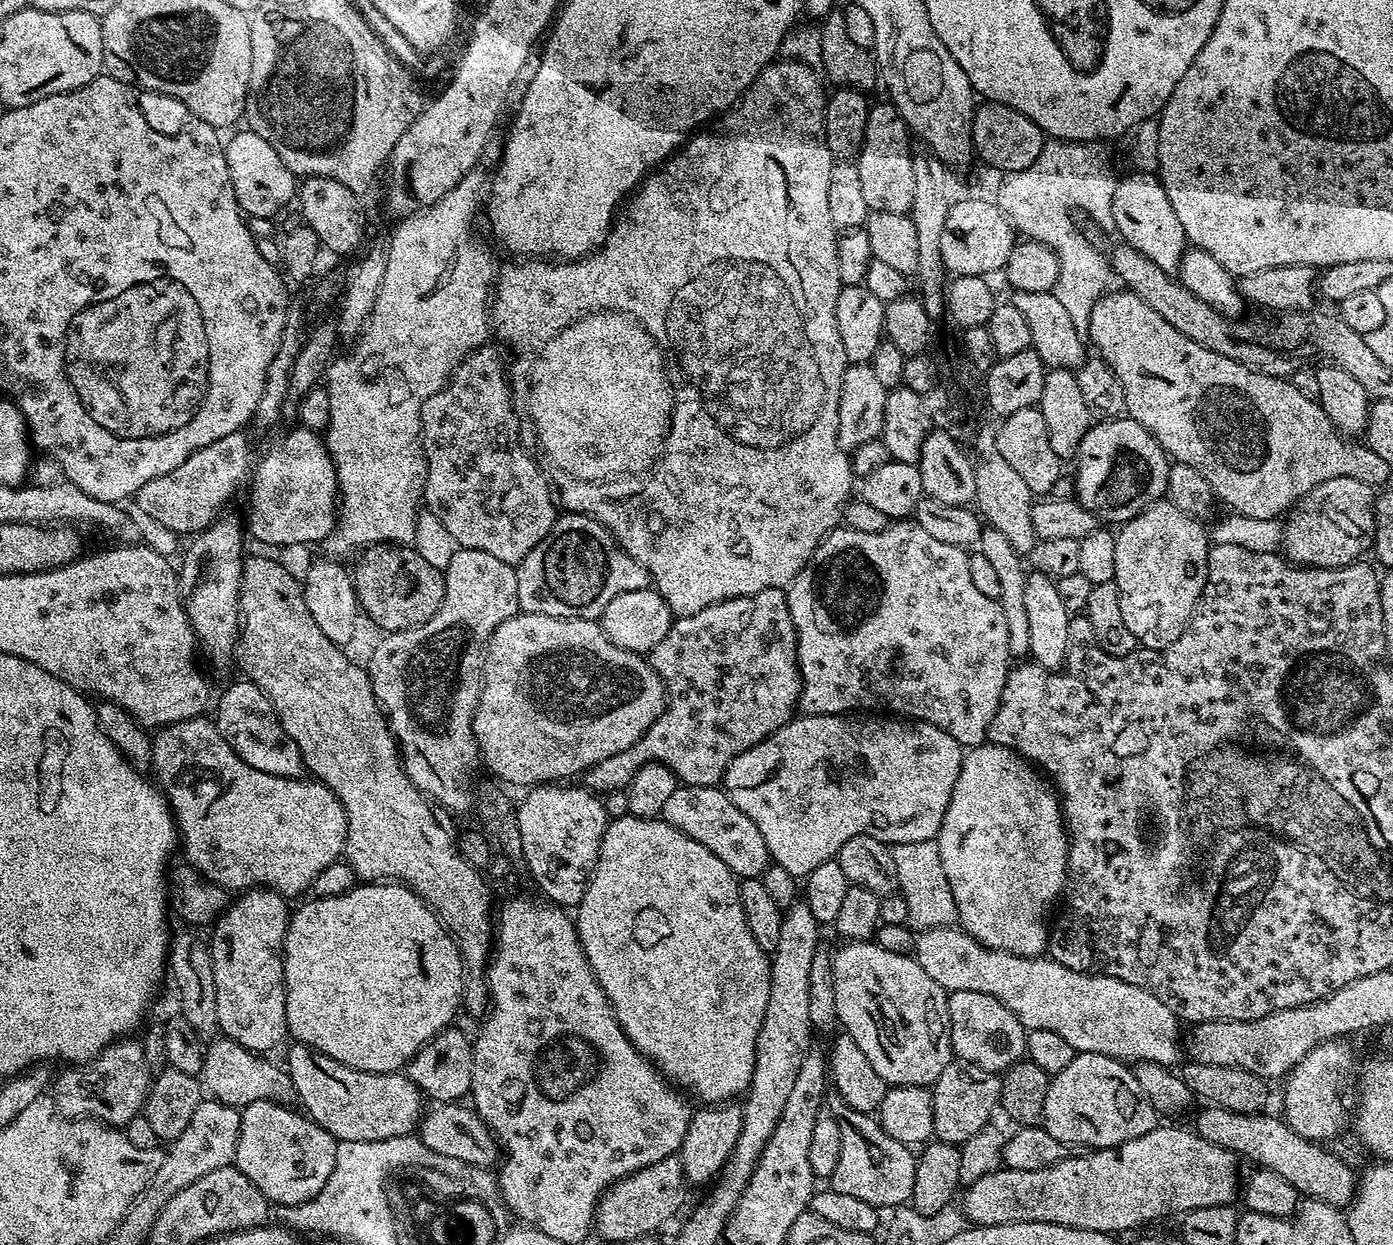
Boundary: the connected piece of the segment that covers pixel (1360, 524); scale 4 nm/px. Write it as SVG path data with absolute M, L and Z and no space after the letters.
M1339 476L1326 482L1318 482L1318 486L1314 486L1292 505L1283 521L1283 555L1292 563L1309 568L1337 568L1357 563L1363 557L1360 555L1367 553L1372 547L1375 513L1373 489L1359 478Z

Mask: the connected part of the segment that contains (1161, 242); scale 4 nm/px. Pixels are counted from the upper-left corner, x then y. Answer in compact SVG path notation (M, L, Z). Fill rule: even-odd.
M1132 170L1129 176L1121 175L1117 179L1111 227L1116 228L1123 243L1138 250L1138 254L1144 254L1154 266L1158 266L1158 270L1179 273L1180 262L1186 251L1184 231L1182 222L1178 222L1178 214L1174 214L1174 206L1170 206L1170 198L1166 198L1159 175Z

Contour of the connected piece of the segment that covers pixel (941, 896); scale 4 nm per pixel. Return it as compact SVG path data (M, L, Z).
M935 840L906 842L891 847L897 867L899 893L907 904L907 924L913 931L953 927L958 921L957 903L942 867L941 854Z

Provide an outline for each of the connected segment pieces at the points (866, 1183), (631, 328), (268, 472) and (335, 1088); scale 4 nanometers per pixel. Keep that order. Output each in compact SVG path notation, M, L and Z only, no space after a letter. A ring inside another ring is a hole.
M829 1095L826 1108L838 1122L838 1131L842 1134L842 1150L830 1177L831 1188L838 1194L862 1198L862 1202L870 1202L881 1210L892 1210L911 1201L917 1161L913 1149L898 1142L898 1138L890 1138L875 1115L854 1110L841 1096Z
M599 311L590 312L586 316L578 317L578 319L565 326L565 328L563 328L554 339L547 341L547 343L545 343L541 348L544 349L541 350L540 357L537 358L536 365L534 365L532 368L532 389L530 389L528 392L528 412L530 415L532 415L532 424L534 427L536 427L536 436L538 439L540 439L540 444L542 447L544 447L545 454L548 455L549 458L561 468L559 471L565 476L573 476L579 480L586 480L589 482L604 482L604 479L606 479L607 476L624 476L627 474L627 472L640 472L643 470L643 468L645 468L645 470L651 469L653 465L657 463L658 457L661 455L662 449L666 443L668 430L672 426L672 401L674 399L674 384L670 379L669 369L668 372L666 369L664 369L664 360L666 364L666 356L660 345L656 343L655 338L644 329L643 325L625 316L622 312Z
M299 426L289 436L284 436L260 460L260 473L252 480L252 505L248 508L246 528L260 544L292 548L295 544L316 544L338 528L338 493L340 483L336 467L328 453L327 443L317 433Z
M299 1042L291 1045L288 1052L288 1064L286 1071L294 1082L296 1097L308 1119L315 1120L318 1126L326 1129L337 1141L353 1140L385 1140L386 1138L398 1138L410 1136L417 1131L422 1119L422 1113L426 1108L425 1097L410 1082L410 1078L403 1071L398 1072L363 1072L357 1068L346 1066L334 1058L330 1058L321 1052L315 1052L313 1048L307 1048Z

